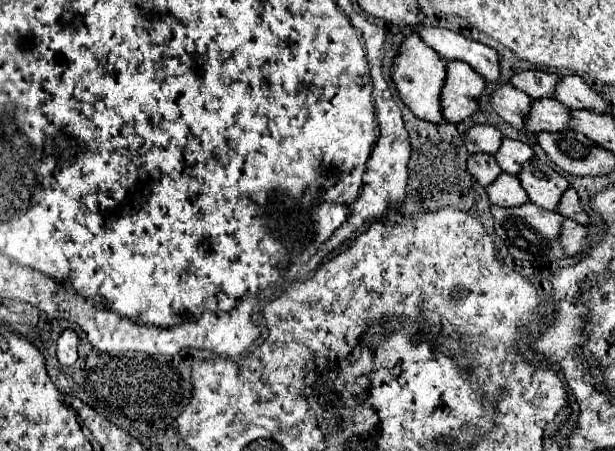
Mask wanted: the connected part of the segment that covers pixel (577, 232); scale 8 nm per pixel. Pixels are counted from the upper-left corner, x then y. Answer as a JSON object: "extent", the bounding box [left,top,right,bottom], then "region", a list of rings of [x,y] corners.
{"extent":[562,219,588,255],"region":[[[564,219],[562,223],[562,247],[568,255],[580,255],[584,251],[584,239],[588,237],[588,229],[572,219]]]}

